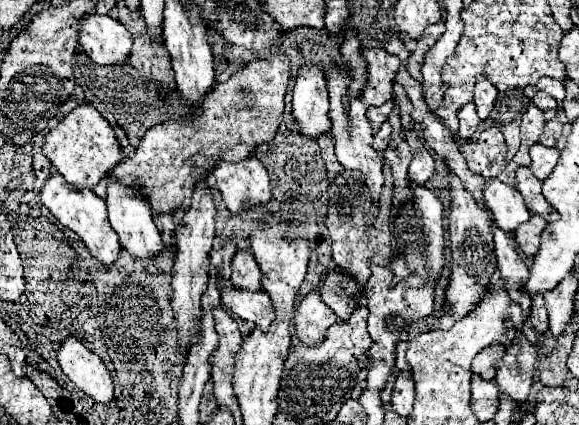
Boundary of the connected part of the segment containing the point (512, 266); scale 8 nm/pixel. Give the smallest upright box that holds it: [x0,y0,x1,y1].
[492,222,532,316]

